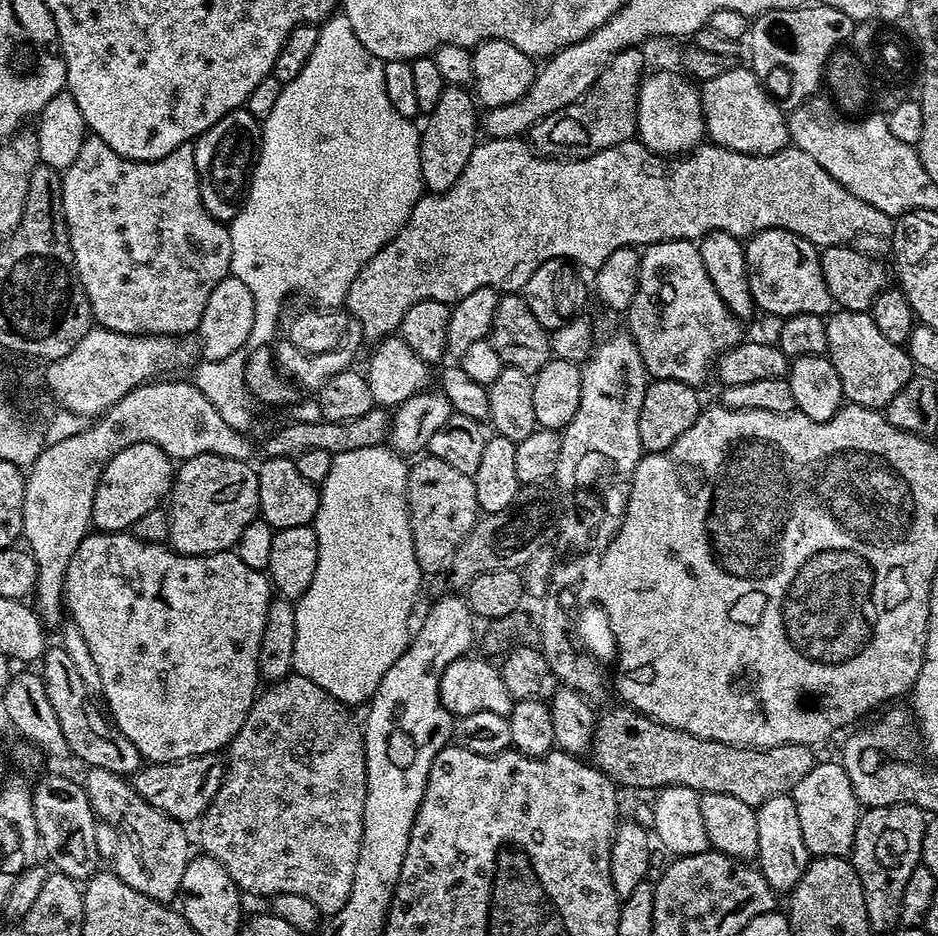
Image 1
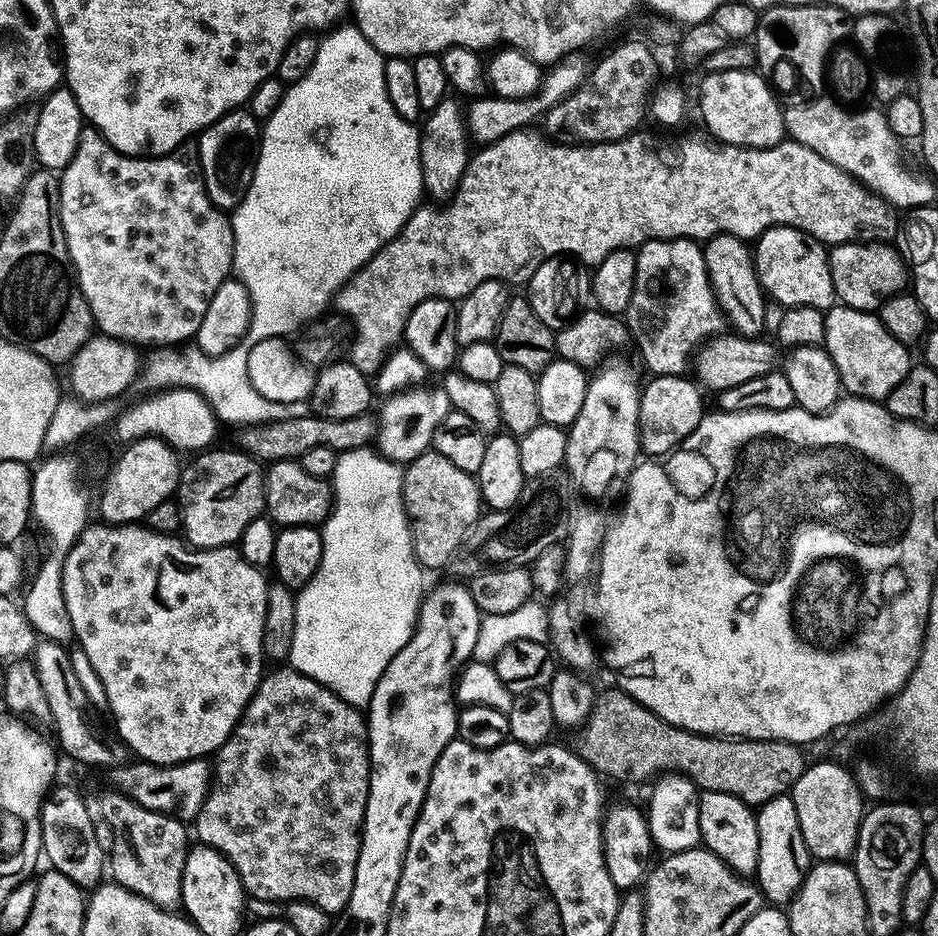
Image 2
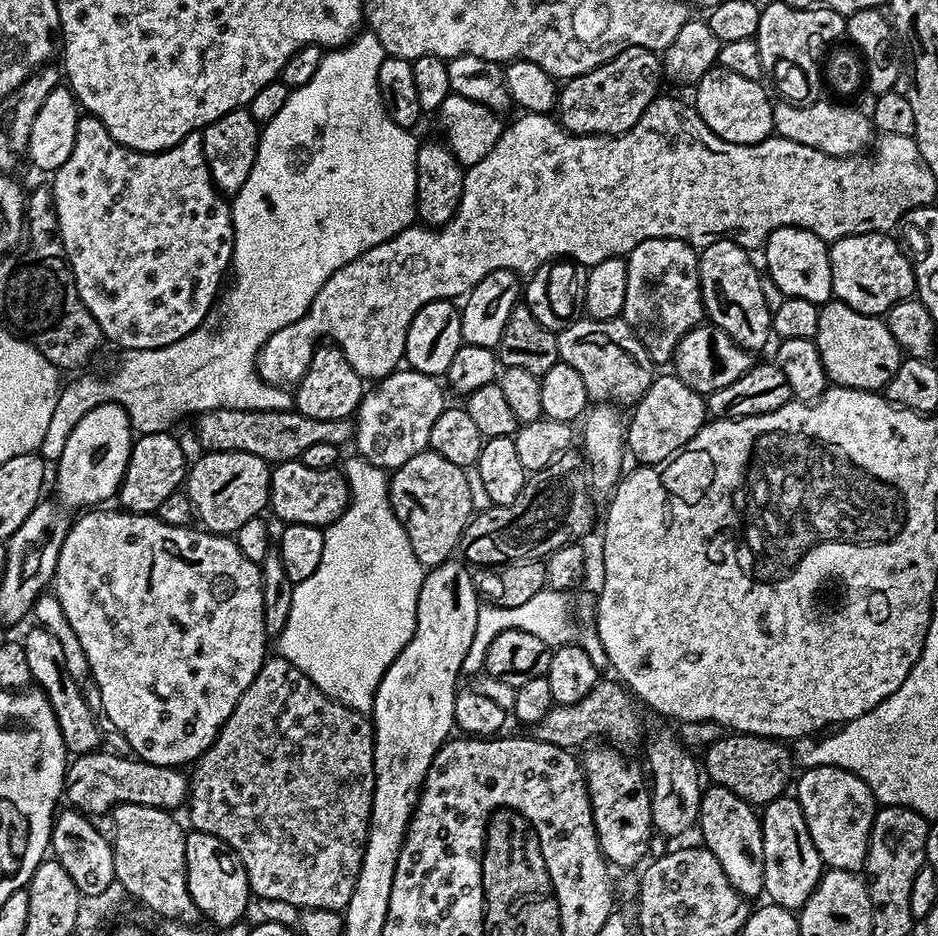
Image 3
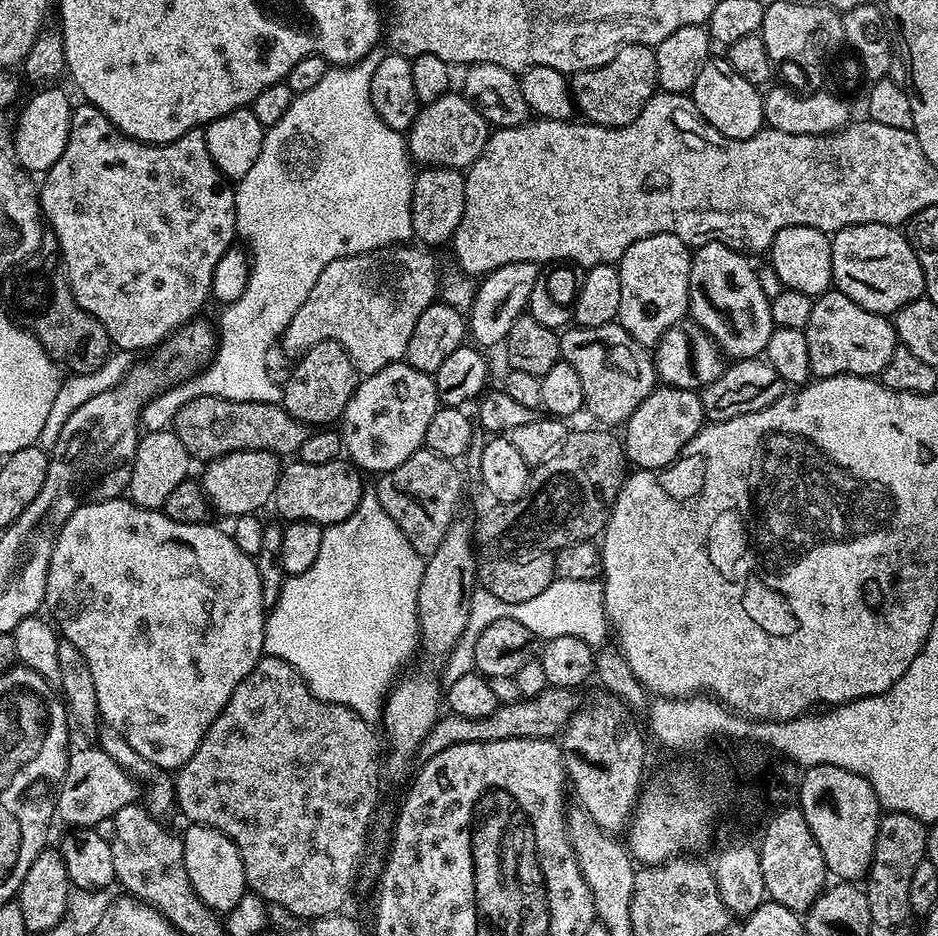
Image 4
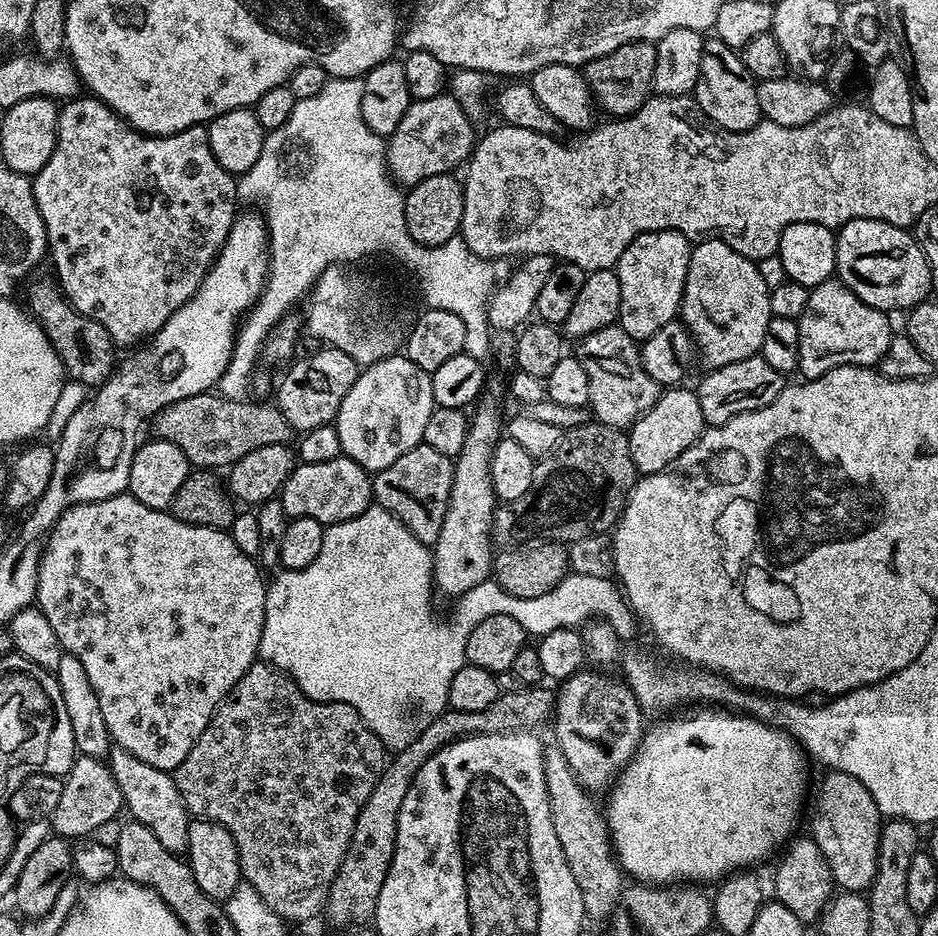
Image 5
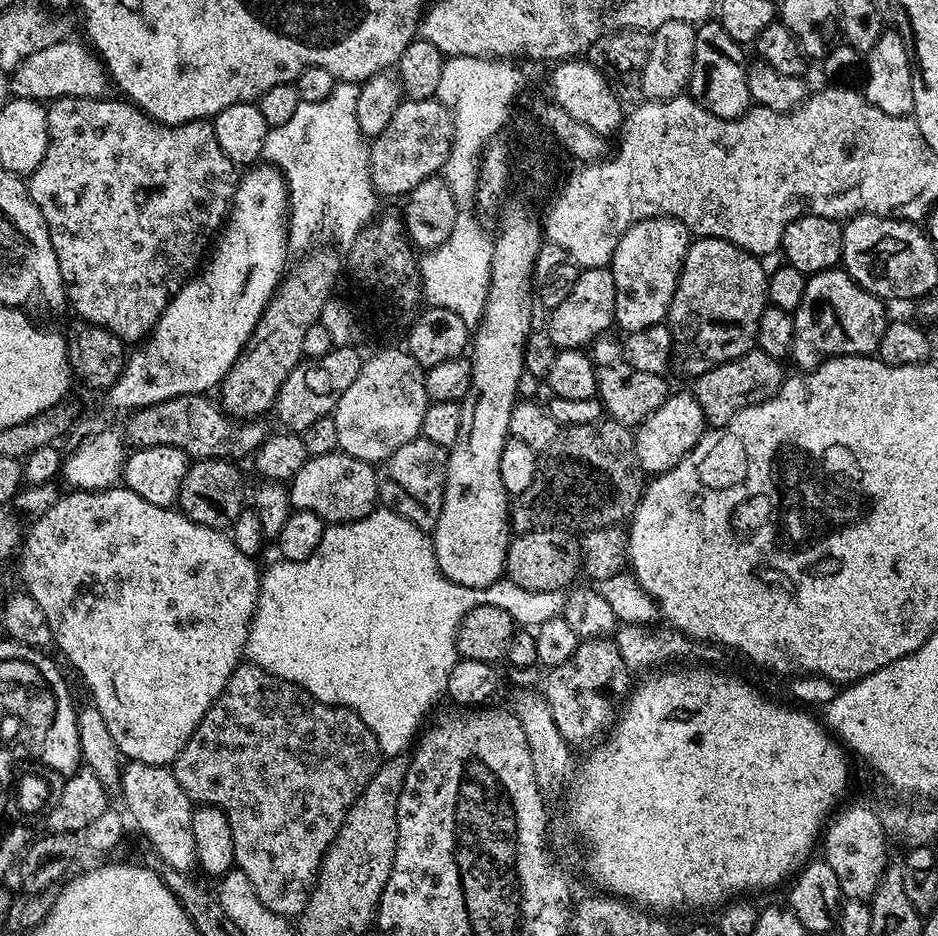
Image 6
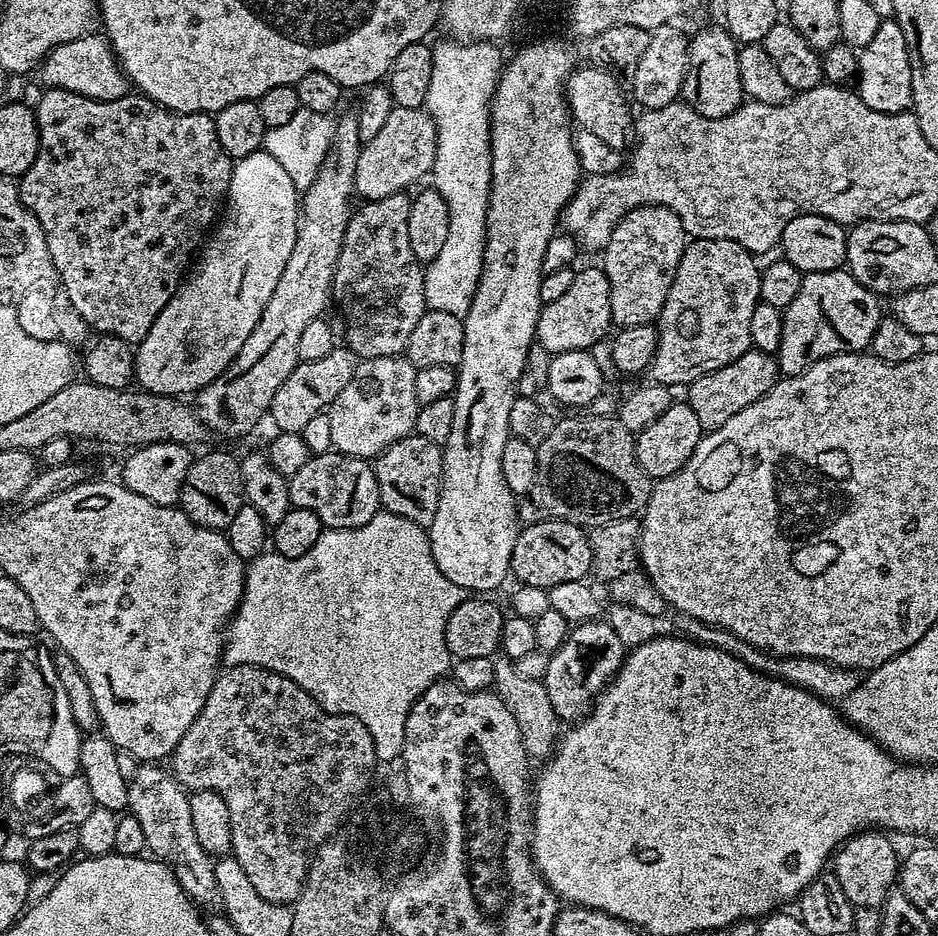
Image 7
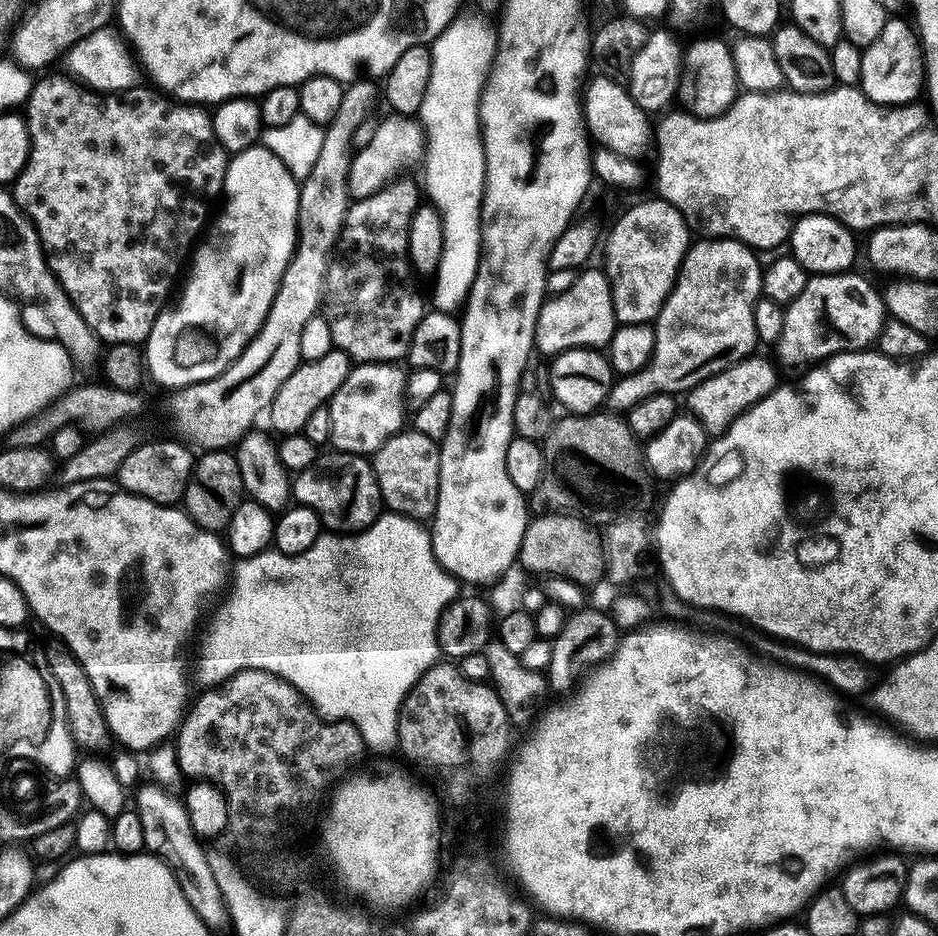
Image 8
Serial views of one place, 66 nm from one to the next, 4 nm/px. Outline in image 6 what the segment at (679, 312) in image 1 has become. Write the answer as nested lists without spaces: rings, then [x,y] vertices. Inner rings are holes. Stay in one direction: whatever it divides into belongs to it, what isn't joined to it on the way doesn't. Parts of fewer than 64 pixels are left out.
[[[670,216],[649,217],[630,226],[630,230],[622,234],[610,265],[616,291],[614,324],[617,329],[621,328],[621,333],[646,330],[667,321],[668,307],[672,304],[674,290],[678,286],[689,243],[688,229]]]

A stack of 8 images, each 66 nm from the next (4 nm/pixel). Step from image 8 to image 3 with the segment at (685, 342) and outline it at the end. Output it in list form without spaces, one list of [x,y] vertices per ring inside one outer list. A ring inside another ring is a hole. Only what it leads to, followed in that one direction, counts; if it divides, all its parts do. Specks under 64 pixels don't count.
[[[716,238],[711,244],[703,245],[698,256],[700,262],[700,297],[704,303],[707,319],[711,323],[715,324],[717,328],[726,330],[726,334],[730,334],[730,338],[734,338],[734,342],[738,342],[743,348],[757,350],[756,348],[762,347],[767,340],[770,340],[772,312],[766,308],[765,299],[762,298],[759,286],[761,273],[756,272],[752,260],[748,256],[751,256],[749,249],[738,246],[733,240]]]

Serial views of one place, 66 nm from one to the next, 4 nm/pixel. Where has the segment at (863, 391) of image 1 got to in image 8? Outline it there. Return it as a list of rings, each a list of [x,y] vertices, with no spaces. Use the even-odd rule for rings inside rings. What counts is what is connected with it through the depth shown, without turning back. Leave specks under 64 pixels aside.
[[[849,270],[809,275],[802,294],[798,294],[798,298],[794,298],[784,308],[782,332],[774,345],[777,361],[780,359],[788,368],[796,368],[799,364],[812,366],[835,356],[837,352],[858,352],[867,349],[875,341],[880,334],[880,327],[886,323],[884,301],[879,291],[874,292],[868,281],[855,276],[854,273],[855,271]]]

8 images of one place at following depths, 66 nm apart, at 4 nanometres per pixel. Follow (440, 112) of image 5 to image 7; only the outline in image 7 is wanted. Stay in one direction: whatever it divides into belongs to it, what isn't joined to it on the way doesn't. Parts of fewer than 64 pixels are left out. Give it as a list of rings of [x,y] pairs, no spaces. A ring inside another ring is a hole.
[[[393,107],[390,117],[377,133],[377,137],[363,145],[360,150],[358,166],[356,167],[355,195],[363,201],[381,200],[392,193],[405,191],[407,187],[416,184],[424,175],[426,177],[435,166],[436,126],[432,117],[424,108]]]

